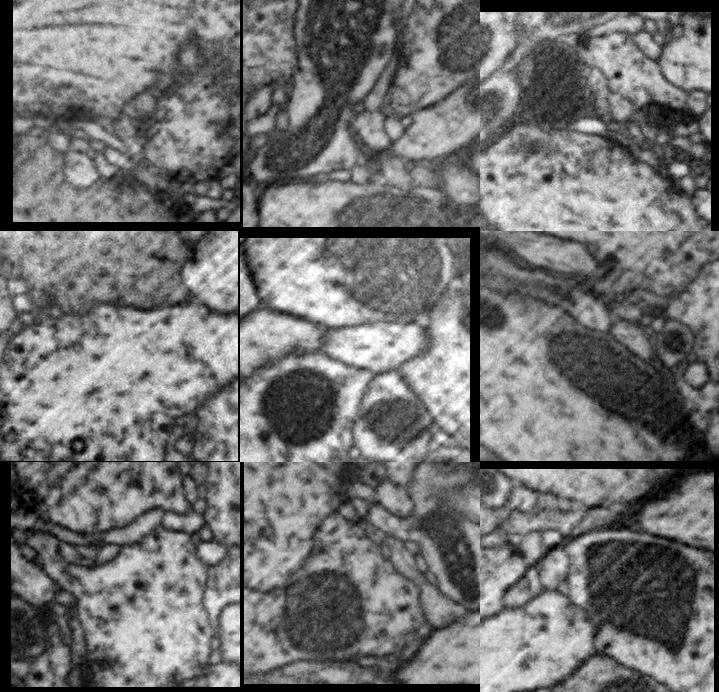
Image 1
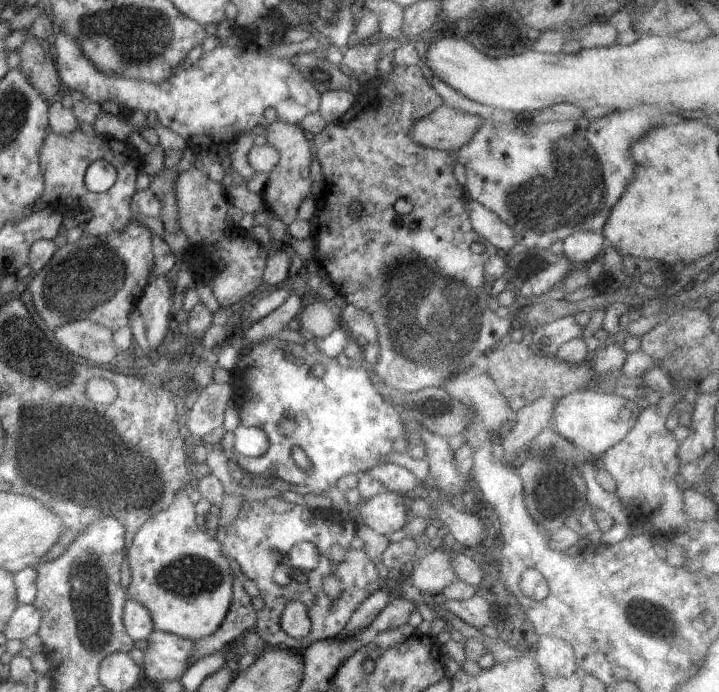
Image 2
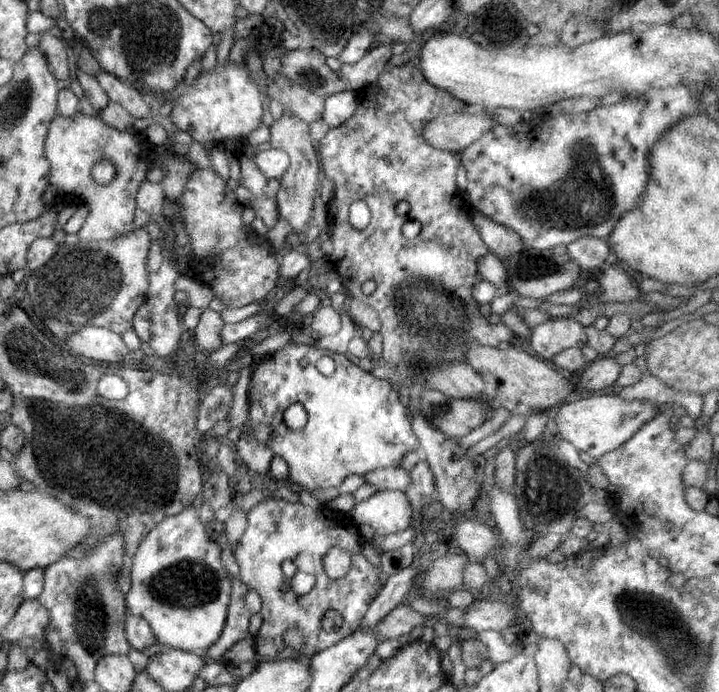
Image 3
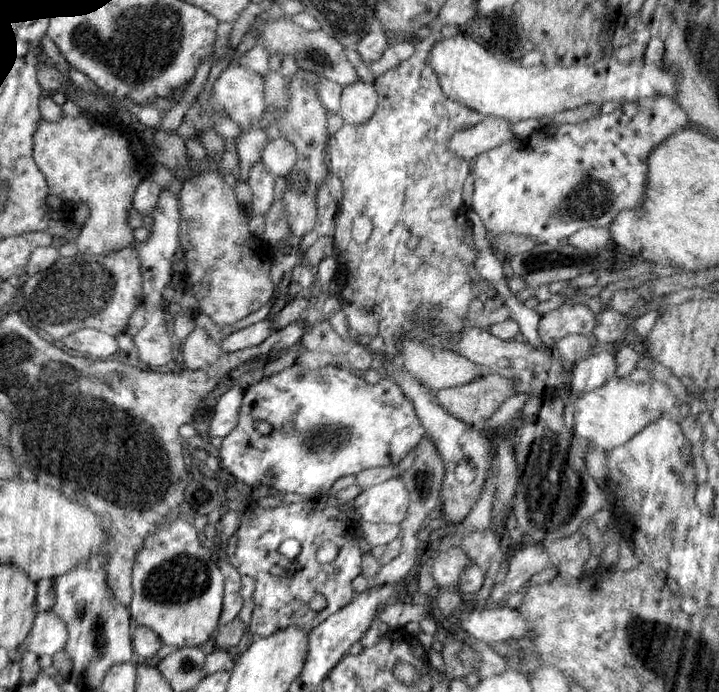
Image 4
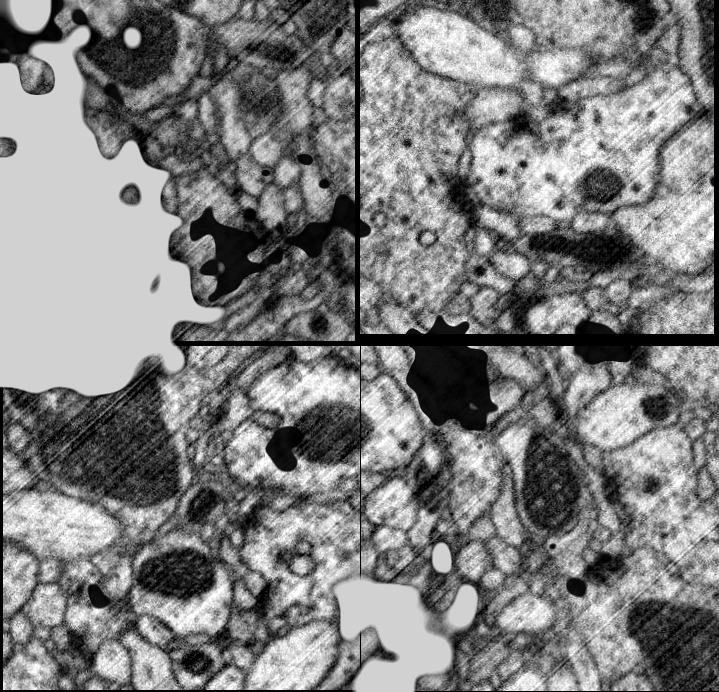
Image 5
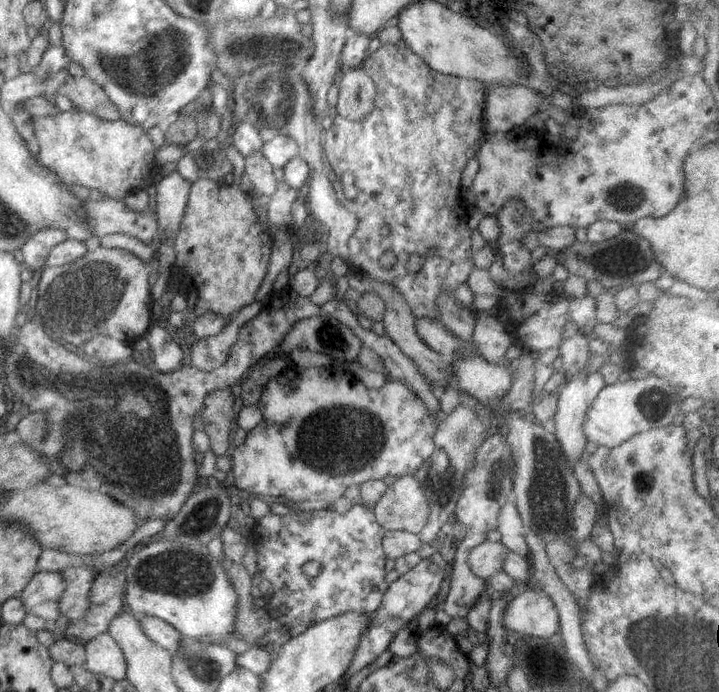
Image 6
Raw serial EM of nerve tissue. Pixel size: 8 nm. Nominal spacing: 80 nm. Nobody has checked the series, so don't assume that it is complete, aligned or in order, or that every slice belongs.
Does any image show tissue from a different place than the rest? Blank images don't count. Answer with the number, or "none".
1

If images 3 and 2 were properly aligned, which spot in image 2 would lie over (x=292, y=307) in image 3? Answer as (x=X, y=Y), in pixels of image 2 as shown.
(x=281, y=307)

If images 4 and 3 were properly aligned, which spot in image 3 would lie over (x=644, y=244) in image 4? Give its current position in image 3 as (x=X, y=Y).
(x=646, y=262)

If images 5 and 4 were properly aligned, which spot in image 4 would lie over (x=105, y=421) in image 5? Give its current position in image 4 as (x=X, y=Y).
(x=96, y=410)

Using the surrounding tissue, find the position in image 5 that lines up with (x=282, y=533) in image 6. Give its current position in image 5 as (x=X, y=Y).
(x=271, y=526)

